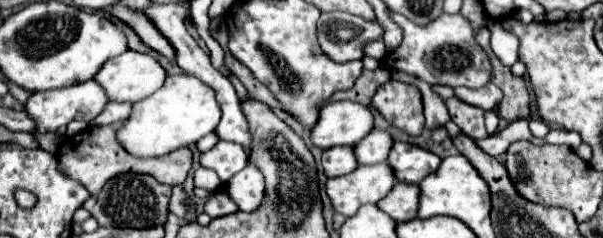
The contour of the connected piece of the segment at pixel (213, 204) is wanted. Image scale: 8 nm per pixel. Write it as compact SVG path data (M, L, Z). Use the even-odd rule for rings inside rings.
M222 186L216 190L214 196L208 198L208 202L206 202L206 206L204 206L204 212L206 212L210 218L220 218L220 216L232 214L232 212L236 212L236 210L238 210L236 204L228 198L228 194L224 192Z

